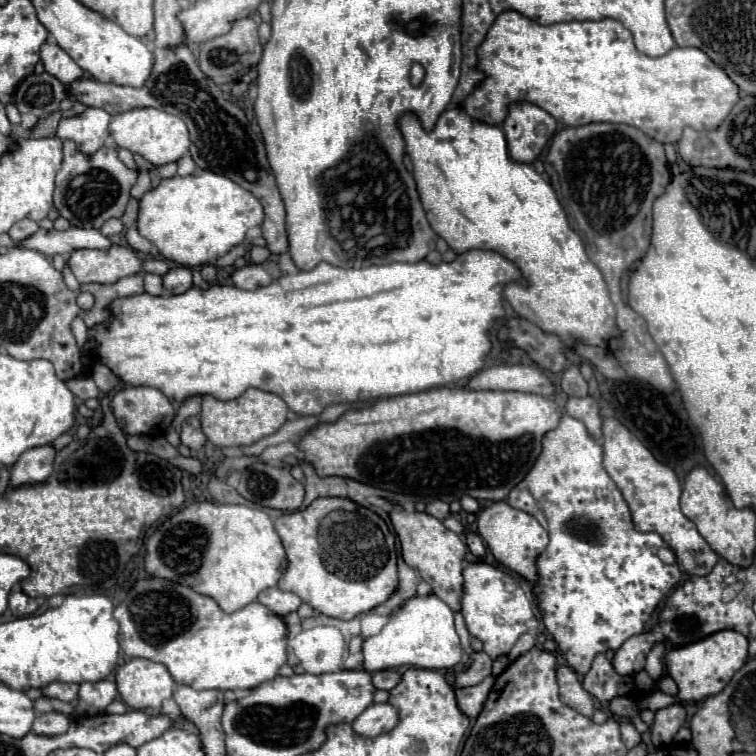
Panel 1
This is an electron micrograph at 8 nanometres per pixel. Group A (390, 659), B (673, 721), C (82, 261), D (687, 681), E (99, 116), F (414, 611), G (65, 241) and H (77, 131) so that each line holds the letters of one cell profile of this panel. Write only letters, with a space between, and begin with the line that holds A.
A F
B
C
D
E H
G

